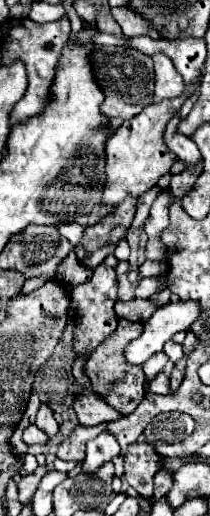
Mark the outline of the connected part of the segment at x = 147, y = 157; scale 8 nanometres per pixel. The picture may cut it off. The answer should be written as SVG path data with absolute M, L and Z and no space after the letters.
M187 88L181 98L163 100L161 104L149 104L141 114L131 120L123 120L123 124L107 138L105 142L105 174L107 180L103 184L101 204L121 204L125 198L139 198L143 192L153 188L157 180L169 172L175 162L175 154L163 142L163 130L173 112L177 112L185 98L191 94Z

